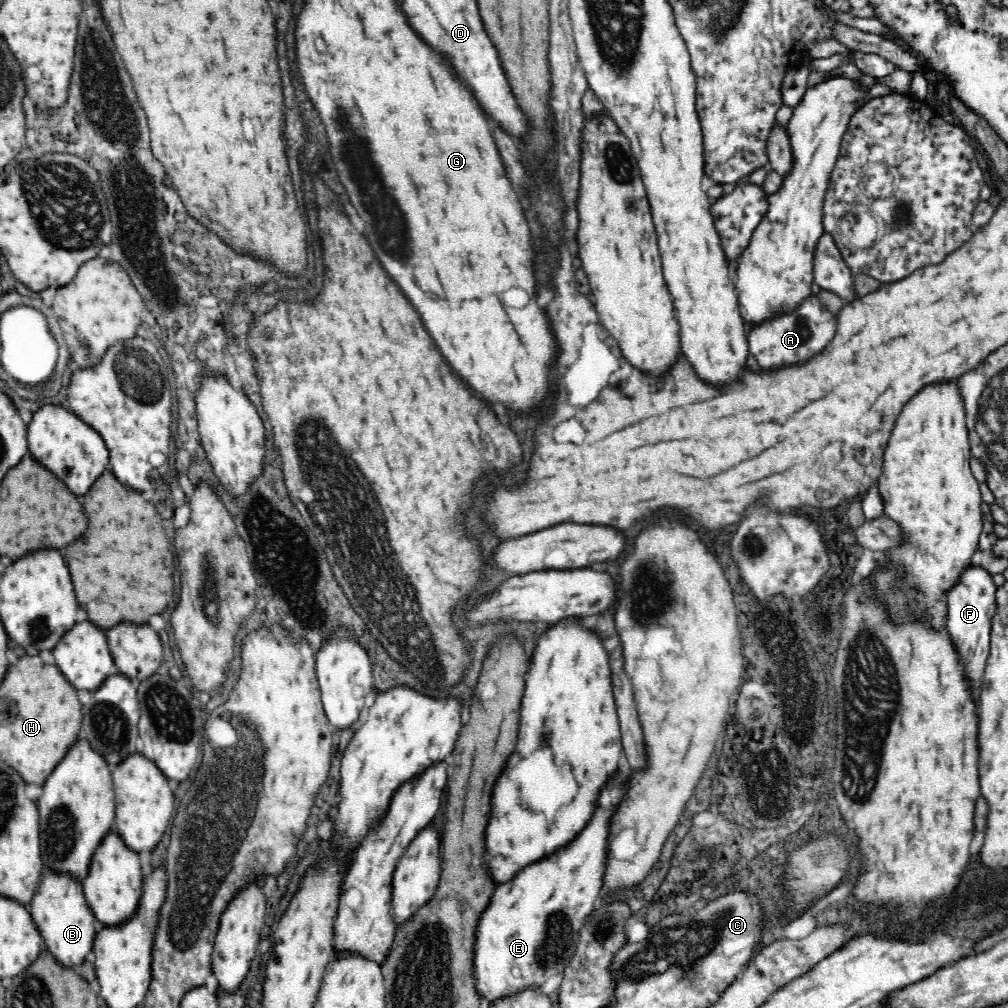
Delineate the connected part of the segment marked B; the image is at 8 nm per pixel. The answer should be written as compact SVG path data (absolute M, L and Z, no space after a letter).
M48 868L44 869L41 884L33 896L30 915L42 935L42 940L47 946L46 950L54 955L54 959L62 966L72 968L81 966L86 961L86 954L93 948L93 942L99 927L95 915L87 905L82 883L78 879L72 884L72 876L66 873L58 874Z

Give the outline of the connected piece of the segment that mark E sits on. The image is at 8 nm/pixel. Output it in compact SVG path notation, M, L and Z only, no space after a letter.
M616 771L598 796L598 806L586 828L550 857L523 868L512 880L496 887L482 912L474 940L474 985L490 1004L526 987L540 987L550 976L562 974L570 962L579 932L592 914L602 890L610 820L623 802L628 776Z

